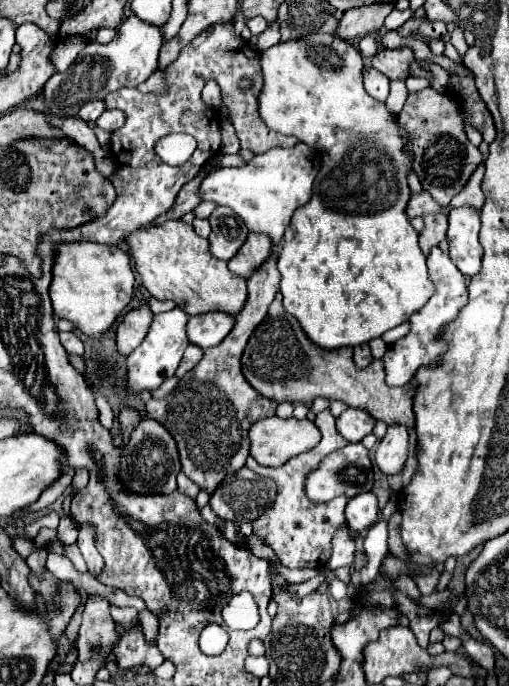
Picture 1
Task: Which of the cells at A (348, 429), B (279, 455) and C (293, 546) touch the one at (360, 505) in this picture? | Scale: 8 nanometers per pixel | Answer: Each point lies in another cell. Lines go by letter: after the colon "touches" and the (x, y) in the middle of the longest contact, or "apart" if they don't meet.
A: apart
B: apart
C: touches (344, 511)

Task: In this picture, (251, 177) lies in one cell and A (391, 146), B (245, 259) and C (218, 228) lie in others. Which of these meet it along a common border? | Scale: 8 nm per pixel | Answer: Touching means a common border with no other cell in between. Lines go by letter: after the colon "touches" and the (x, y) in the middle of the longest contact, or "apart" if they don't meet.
A: touches (311, 187)
B: touches (263, 233)
C: touches (236, 213)

